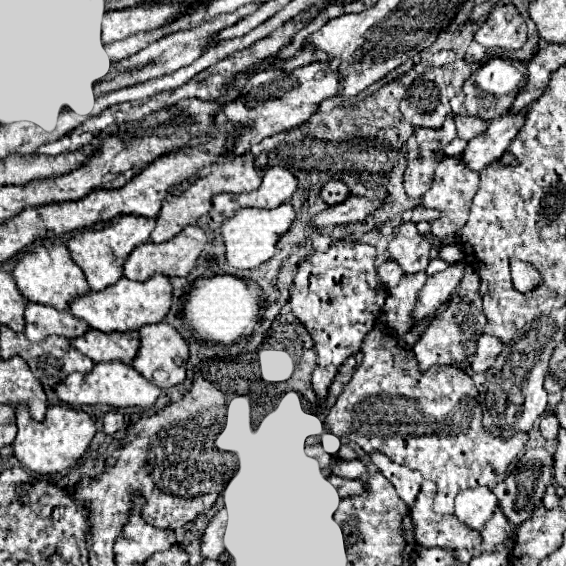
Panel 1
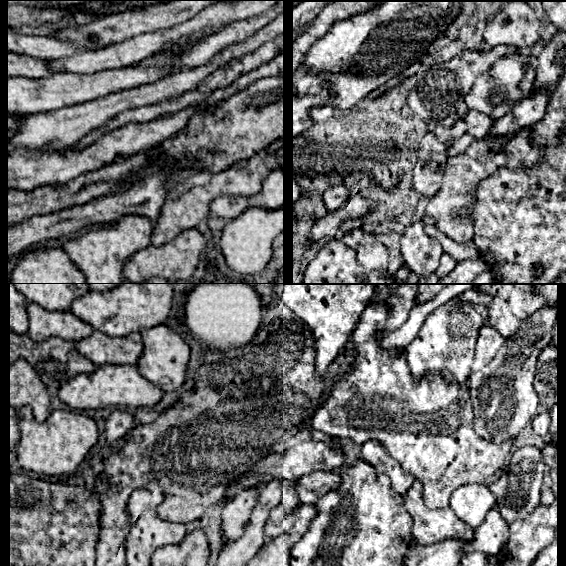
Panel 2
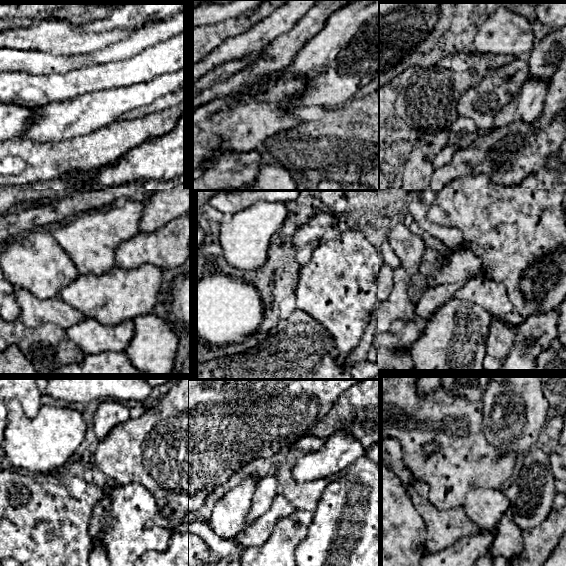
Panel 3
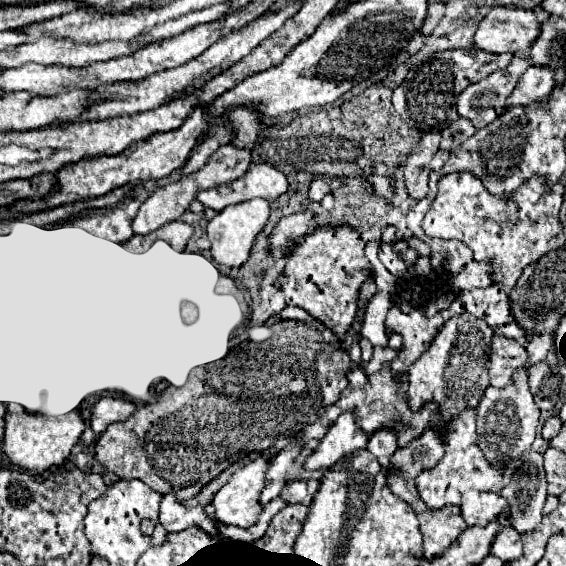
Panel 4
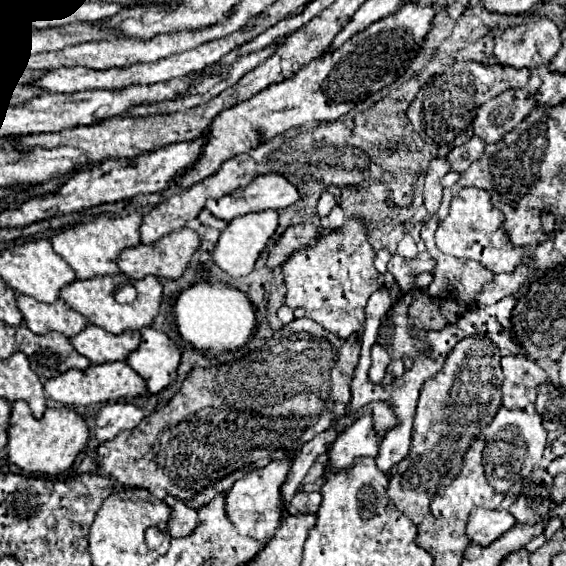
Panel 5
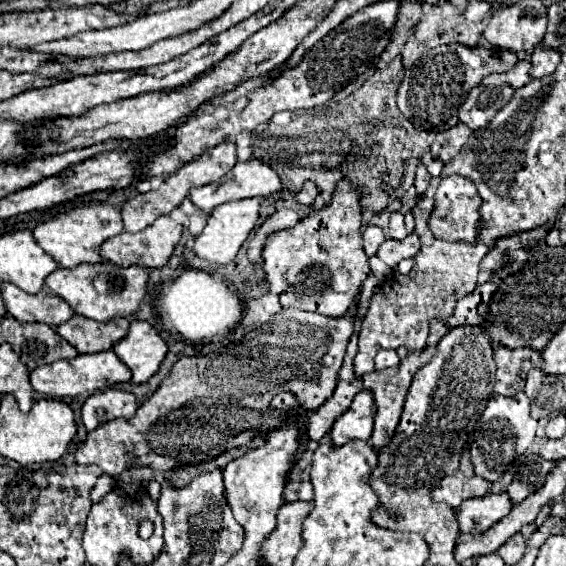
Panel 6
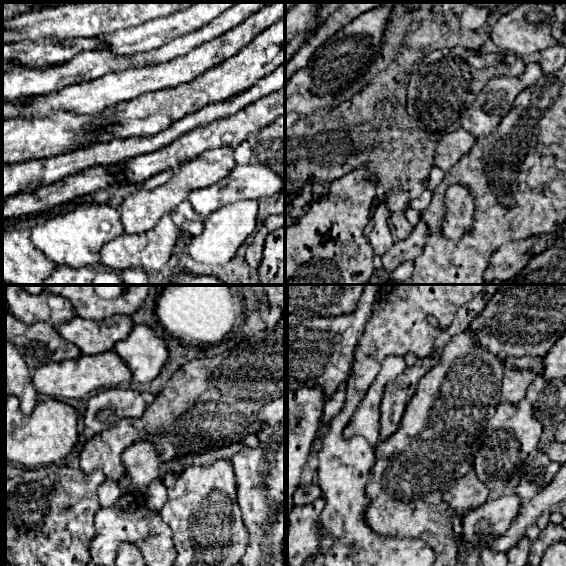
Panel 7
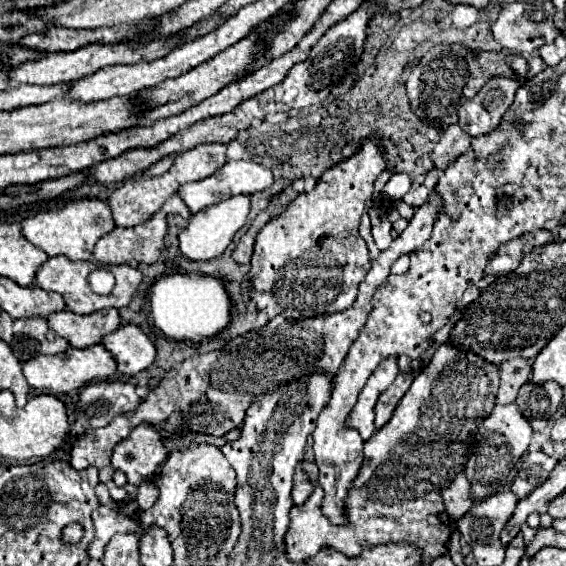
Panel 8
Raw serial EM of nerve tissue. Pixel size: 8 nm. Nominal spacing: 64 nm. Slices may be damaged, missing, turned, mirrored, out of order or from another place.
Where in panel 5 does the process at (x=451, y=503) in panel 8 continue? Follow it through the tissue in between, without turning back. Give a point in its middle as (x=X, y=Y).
(x=471, y=489)

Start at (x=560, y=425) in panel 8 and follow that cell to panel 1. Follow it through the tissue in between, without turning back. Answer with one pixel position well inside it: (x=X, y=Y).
(x=549, y=427)

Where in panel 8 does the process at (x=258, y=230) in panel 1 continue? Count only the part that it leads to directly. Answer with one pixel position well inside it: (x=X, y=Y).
(x=210, y=233)

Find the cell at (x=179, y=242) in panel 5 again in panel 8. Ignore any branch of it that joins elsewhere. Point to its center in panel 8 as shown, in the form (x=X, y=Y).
(x=144, y=244)

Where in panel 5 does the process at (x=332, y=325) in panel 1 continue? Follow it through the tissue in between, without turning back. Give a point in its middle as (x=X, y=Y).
(x=330, y=282)

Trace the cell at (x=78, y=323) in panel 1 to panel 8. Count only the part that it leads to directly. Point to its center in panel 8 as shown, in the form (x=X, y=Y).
(x=31, y=302)

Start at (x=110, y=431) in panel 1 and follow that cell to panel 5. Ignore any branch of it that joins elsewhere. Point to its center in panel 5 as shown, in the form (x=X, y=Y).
(x=116, y=416)

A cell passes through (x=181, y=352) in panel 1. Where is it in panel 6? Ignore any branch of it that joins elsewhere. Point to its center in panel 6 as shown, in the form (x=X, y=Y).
(x=144, y=350)

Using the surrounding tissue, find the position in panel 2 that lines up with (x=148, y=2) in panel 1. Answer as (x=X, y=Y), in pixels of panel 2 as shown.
(x=153, y=8)

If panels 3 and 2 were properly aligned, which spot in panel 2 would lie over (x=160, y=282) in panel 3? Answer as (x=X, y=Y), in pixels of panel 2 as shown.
(x=166, y=292)

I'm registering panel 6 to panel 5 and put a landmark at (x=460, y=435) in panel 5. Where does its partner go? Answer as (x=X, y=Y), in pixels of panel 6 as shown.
(x=452, y=420)

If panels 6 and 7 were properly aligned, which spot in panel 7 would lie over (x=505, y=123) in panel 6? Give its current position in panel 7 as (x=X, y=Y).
(x=509, y=126)

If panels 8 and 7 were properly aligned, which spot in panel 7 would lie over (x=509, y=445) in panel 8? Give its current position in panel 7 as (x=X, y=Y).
(x=515, y=447)

